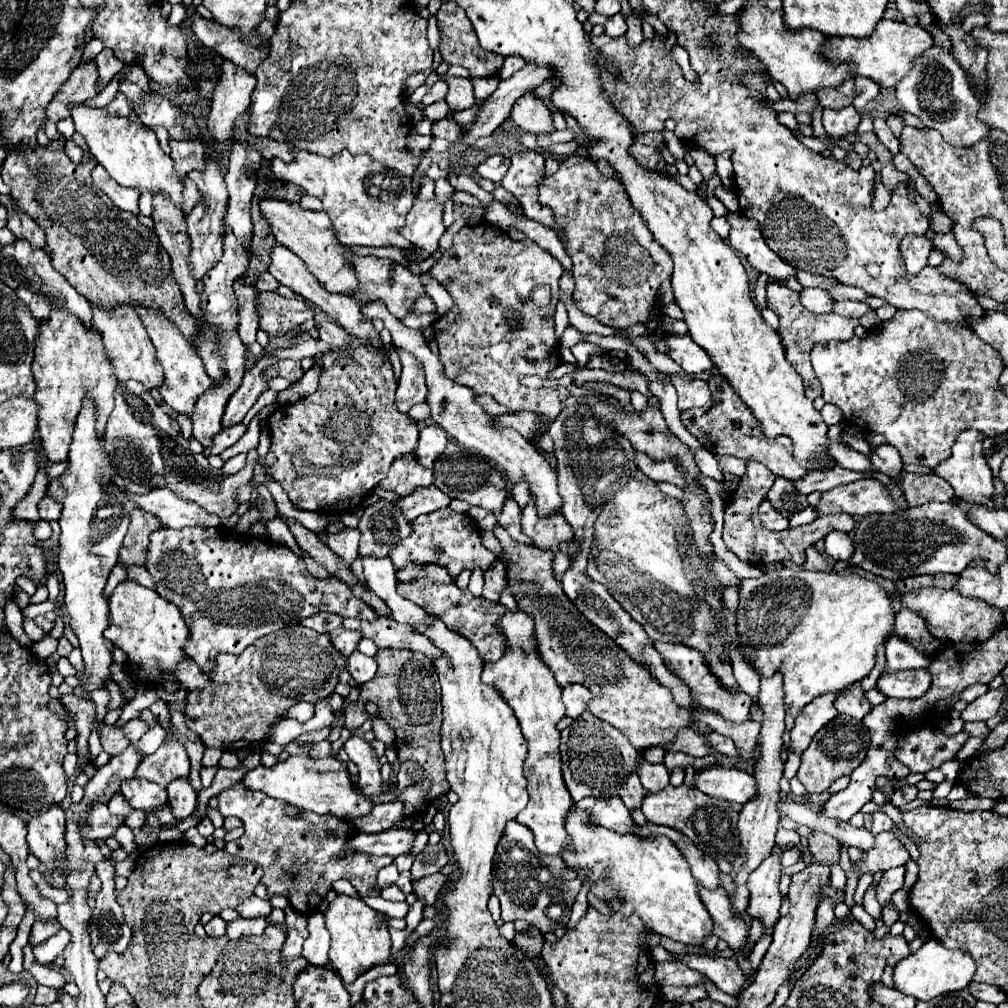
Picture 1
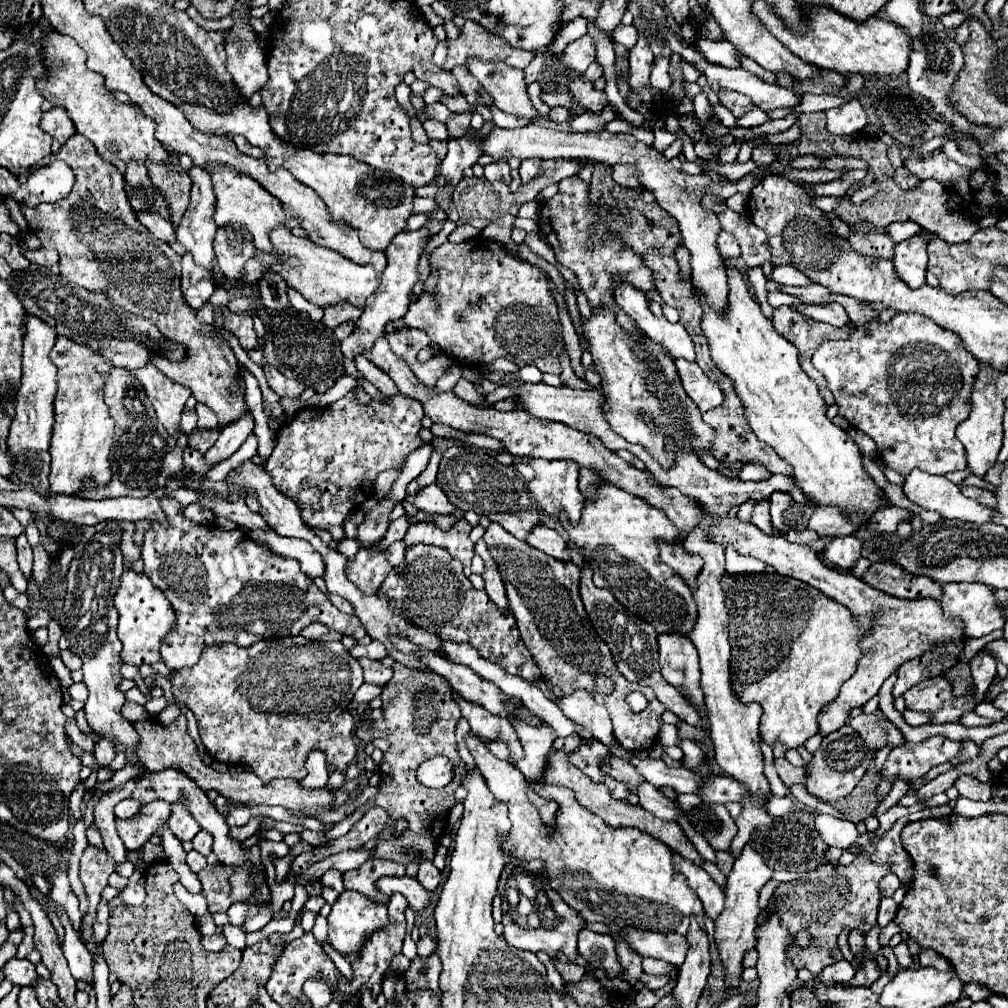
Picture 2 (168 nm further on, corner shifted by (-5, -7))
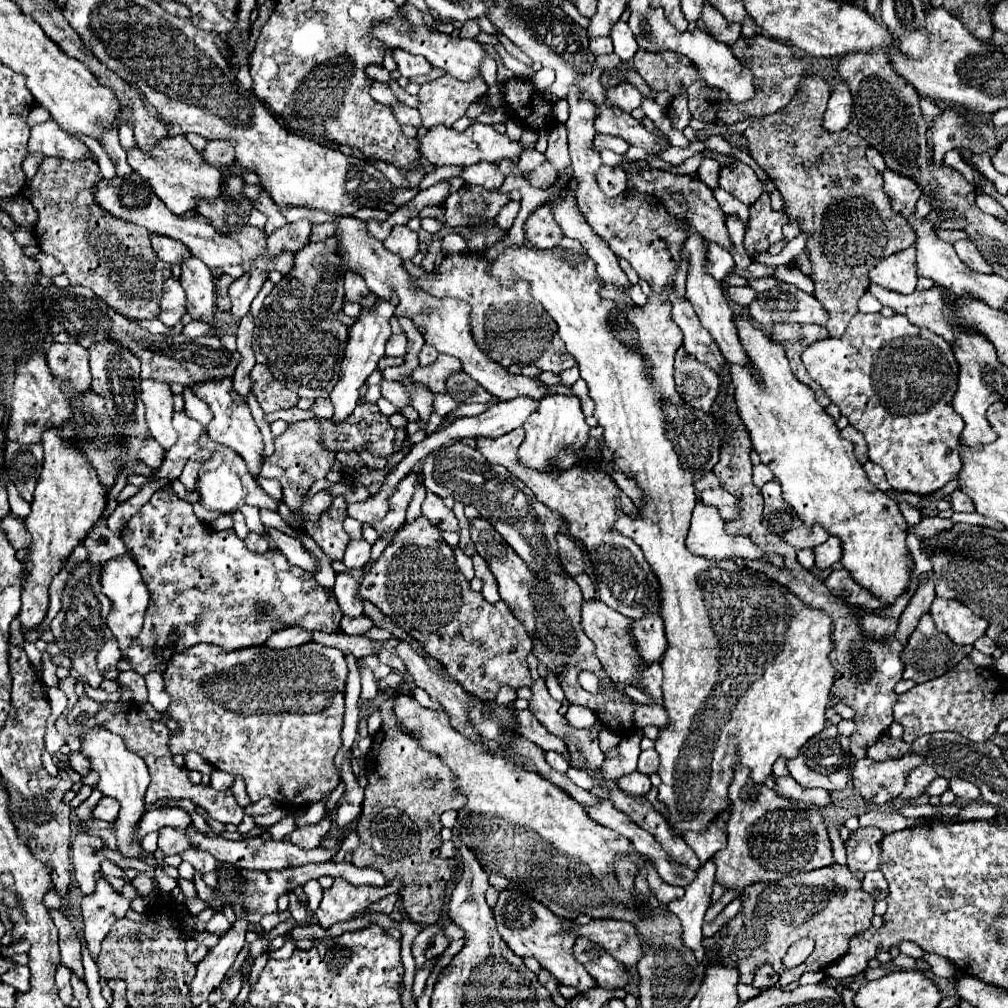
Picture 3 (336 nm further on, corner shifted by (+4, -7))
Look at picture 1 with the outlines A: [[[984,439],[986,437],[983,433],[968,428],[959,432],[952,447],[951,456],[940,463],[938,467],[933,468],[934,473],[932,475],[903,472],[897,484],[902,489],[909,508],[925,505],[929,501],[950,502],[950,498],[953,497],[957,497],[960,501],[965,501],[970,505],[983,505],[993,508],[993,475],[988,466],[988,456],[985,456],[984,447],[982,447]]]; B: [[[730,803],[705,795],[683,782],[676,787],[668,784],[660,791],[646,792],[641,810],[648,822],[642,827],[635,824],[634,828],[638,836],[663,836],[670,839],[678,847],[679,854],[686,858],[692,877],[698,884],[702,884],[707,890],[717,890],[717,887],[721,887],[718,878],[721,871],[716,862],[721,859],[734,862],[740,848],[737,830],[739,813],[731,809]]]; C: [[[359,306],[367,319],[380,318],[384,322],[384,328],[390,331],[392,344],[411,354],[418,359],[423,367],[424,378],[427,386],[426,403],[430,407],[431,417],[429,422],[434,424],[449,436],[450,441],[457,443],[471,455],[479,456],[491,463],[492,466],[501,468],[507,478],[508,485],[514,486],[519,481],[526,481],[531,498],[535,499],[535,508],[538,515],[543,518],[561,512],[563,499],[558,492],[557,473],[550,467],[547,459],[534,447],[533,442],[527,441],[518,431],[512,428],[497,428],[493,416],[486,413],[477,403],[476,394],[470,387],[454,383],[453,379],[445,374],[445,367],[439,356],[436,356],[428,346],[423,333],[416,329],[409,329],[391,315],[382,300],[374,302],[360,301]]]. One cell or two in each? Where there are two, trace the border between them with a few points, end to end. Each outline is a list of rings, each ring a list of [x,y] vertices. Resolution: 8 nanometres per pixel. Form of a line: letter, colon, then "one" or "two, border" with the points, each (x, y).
A: two, border (933, 474), (935, 473), (942, 477), (952, 488), (955, 496)
B: two, border (648, 822), (671, 826), (679, 830), (700, 850), (716, 861)
C: one

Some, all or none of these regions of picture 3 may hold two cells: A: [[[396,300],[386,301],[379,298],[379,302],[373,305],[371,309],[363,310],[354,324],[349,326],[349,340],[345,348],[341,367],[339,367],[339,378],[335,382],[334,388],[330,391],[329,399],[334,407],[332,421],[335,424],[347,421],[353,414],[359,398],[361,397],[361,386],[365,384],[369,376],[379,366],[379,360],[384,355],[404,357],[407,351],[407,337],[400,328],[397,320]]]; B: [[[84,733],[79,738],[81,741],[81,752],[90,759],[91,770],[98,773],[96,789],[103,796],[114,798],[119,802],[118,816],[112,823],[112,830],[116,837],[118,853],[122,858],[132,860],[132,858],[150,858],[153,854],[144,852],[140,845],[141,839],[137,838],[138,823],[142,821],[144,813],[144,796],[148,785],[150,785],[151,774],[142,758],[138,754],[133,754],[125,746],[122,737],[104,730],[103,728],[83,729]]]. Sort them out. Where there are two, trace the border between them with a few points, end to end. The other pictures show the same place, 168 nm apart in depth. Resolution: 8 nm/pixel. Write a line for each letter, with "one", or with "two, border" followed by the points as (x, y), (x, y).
A: two, border (395, 315), (388, 321), (390, 335), (384, 344), (385, 354)
B: one

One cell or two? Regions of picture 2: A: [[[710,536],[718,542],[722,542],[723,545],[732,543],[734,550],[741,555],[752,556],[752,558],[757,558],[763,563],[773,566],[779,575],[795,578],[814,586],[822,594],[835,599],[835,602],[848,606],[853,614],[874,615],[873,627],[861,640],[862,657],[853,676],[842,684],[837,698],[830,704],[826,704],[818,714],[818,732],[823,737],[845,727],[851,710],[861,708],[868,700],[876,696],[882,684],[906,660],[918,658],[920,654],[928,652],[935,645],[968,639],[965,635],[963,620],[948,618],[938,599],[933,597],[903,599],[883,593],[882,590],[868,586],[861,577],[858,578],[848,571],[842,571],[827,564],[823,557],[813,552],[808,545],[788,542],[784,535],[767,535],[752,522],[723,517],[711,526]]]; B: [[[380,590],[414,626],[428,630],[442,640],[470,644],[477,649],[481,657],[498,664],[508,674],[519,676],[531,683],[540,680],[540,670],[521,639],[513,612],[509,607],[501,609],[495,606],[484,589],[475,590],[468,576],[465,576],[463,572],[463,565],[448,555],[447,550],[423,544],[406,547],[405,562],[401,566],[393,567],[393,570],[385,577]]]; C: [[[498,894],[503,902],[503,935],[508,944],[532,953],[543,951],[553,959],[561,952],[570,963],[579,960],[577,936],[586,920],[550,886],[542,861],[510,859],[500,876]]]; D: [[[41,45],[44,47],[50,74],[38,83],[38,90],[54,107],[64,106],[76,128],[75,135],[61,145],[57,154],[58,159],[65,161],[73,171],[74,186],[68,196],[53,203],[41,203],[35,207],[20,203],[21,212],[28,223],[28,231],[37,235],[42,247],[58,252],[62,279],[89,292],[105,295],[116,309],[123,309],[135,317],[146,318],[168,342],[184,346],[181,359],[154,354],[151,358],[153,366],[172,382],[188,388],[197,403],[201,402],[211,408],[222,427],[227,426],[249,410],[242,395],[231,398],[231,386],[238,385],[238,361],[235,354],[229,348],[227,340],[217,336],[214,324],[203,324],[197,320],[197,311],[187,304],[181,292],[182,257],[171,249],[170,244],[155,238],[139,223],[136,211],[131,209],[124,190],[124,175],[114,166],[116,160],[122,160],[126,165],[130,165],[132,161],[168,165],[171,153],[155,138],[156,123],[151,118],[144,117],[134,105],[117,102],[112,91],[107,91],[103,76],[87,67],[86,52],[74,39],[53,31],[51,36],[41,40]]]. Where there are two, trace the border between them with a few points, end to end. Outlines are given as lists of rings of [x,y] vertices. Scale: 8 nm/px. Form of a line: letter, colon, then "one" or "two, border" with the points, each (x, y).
A: one
B: one
C: one
D: two, border (76, 133), (80, 133), (85, 137), (94, 146), (96, 153), (101, 158), (113, 163)

